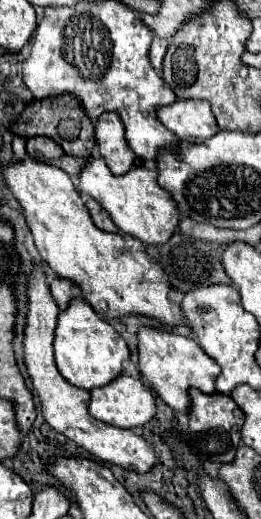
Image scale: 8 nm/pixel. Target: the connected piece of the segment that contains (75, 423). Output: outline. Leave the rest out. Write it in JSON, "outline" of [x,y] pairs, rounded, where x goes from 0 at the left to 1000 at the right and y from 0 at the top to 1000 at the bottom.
{"outline":[[[134,511],[126,530],[111,538],[111,603],[103,603],[103,630],[96,630],[96,703],[119,723],[126,746],[157,769],[165,803],[172,811],[272,850],[287,850],[303,861],[333,865],[387,888],[456,896],[471,904],[517,908],[517,911],[571,911],[602,896],[602,881],[586,861],[517,830],[456,827],[433,819],[395,819],[395,811],[372,811],[341,800],[341,757],[318,757],[318,750],[287,750],[241,723],[226,719],[211,692],[203,692],[203,649],[226,611],[226,592],[203,580],[203,568],[180,549],[180,530],[157,511]]]}

